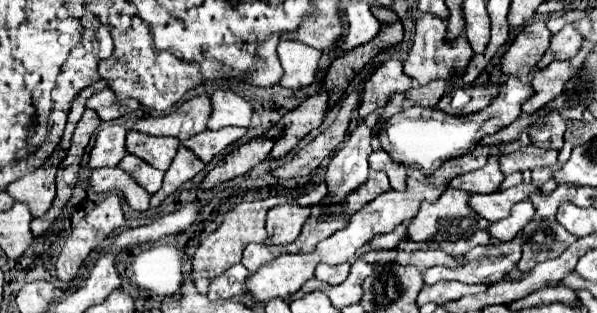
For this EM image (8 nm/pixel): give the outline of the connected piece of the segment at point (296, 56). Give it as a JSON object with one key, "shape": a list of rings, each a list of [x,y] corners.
{"shape":[[[281,40],[277,46],[277,54],[283,66],[283,78],[281,86],[299,90],[303,86],[309,86],[315,78],[317,62],[321,58],[321,50],[315,50],[307,44],[295,42],[295,40]]]}

